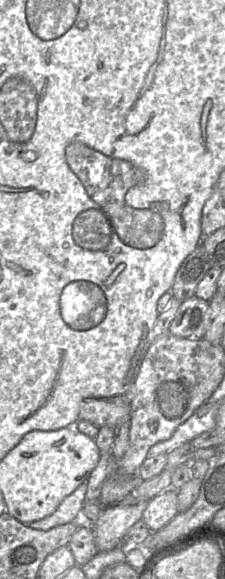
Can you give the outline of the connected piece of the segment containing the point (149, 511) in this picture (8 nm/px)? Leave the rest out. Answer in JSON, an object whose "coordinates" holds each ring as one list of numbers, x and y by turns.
{"coordinates":[[170,487,149,500,142,520,150,531,158,531,178,513,177,490]]}

